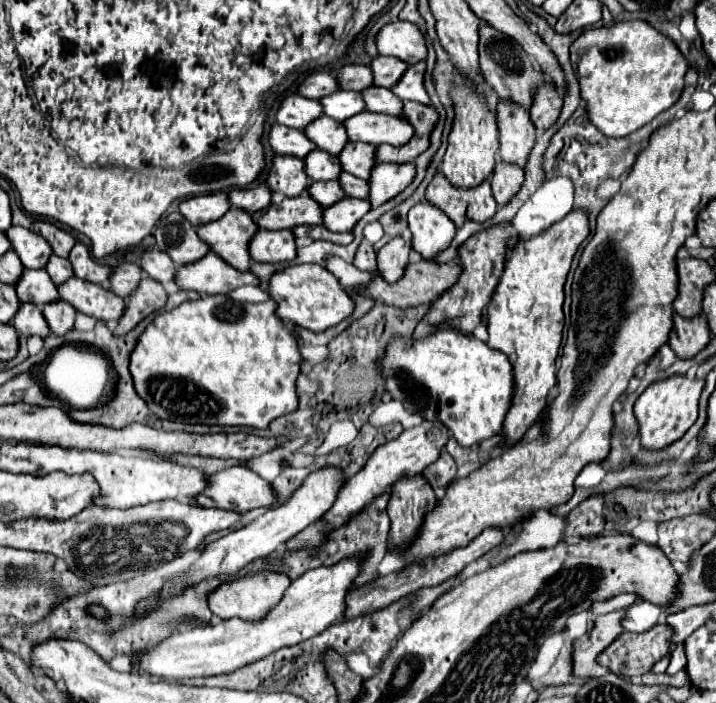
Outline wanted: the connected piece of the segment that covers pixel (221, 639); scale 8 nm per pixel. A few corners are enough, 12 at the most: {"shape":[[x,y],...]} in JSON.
{"shape":[[360,559],[310,569],[264,619],[178,631],[134,671],[220,675],[344,615]]}

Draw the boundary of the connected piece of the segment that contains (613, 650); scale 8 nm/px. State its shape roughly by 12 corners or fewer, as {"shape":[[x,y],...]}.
{"shape":[[668,625],[624,633],[598,655],[614,675],[640,677],[670,651]]}

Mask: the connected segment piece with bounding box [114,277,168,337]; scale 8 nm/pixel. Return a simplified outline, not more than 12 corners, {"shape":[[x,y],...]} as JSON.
{"shape":[[144,277],[114,333],[126,335],[166,305],[162,283]]}

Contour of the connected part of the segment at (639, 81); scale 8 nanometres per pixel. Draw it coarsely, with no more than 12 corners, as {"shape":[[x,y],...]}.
{"shape":[[646,21],[574,43],[588,115],[626,137],[670,109],[688,59]]}

